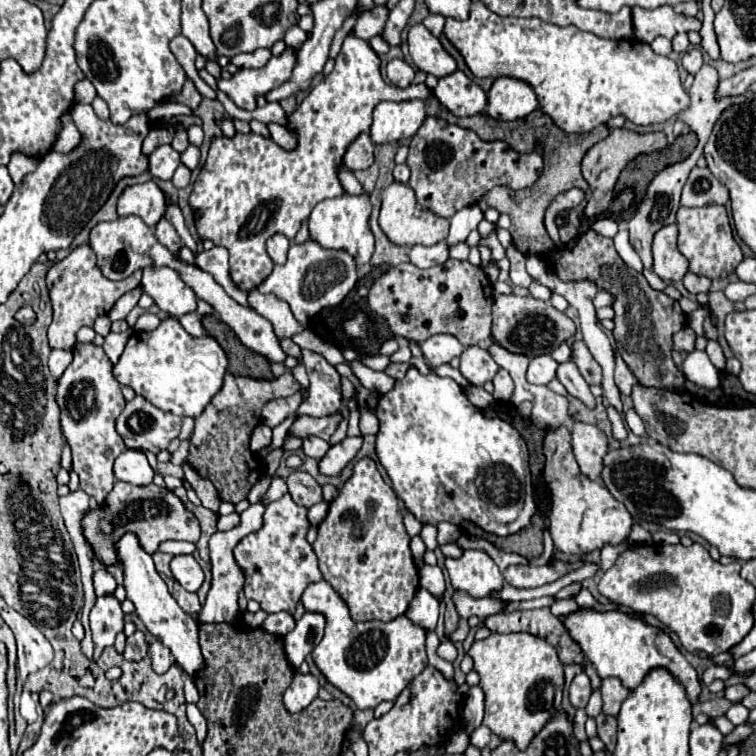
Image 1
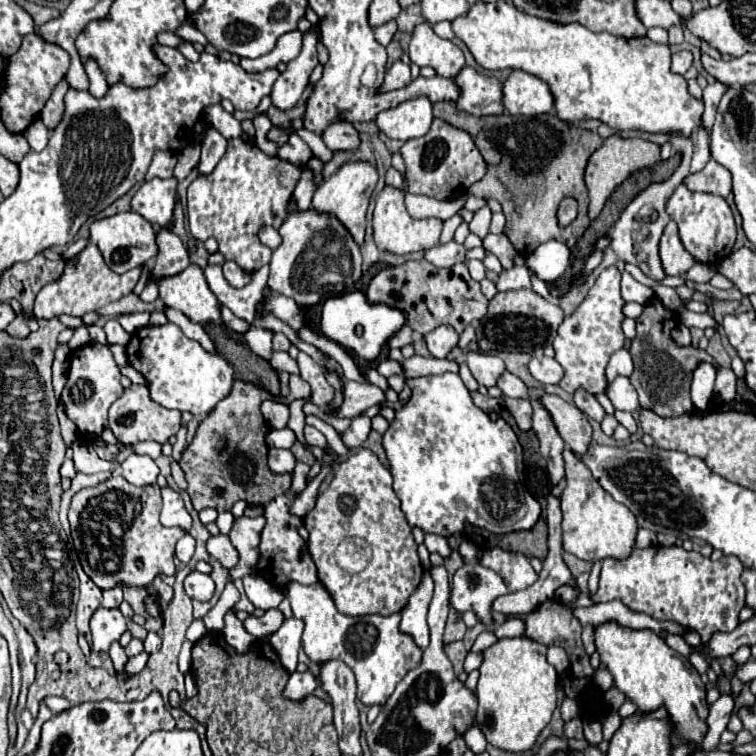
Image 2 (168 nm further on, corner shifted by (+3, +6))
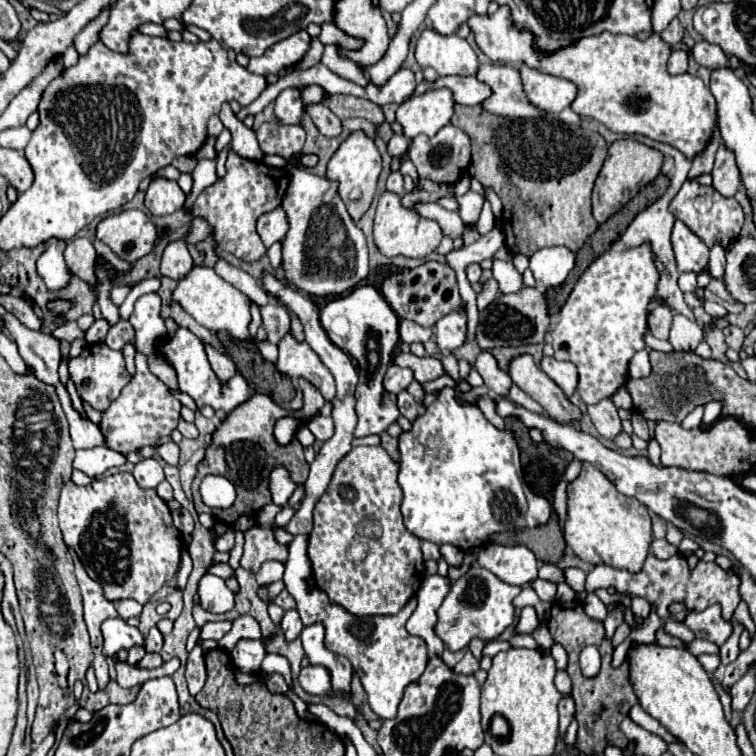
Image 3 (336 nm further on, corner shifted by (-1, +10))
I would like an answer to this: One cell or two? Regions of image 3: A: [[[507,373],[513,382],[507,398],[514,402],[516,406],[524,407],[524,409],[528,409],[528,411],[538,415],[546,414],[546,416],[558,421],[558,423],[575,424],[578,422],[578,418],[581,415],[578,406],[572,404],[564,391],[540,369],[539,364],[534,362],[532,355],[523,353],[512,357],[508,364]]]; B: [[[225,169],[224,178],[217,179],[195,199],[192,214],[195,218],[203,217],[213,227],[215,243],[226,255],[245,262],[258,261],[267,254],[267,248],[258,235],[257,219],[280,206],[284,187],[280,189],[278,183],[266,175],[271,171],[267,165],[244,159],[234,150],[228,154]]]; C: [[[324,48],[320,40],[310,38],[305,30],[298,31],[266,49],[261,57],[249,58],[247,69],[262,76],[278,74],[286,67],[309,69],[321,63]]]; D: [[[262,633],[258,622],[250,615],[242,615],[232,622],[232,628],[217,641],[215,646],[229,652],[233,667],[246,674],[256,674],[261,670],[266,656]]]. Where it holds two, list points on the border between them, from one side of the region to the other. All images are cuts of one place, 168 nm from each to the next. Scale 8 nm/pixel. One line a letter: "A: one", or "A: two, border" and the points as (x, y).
A: two, border (513, 384), (527, 392), (543, 408), (545, 413)
B: one
C: two, border (311, 38), (309, 47), (295, 67)
D: two, border (260, 640), (242, 638), (229, 652)

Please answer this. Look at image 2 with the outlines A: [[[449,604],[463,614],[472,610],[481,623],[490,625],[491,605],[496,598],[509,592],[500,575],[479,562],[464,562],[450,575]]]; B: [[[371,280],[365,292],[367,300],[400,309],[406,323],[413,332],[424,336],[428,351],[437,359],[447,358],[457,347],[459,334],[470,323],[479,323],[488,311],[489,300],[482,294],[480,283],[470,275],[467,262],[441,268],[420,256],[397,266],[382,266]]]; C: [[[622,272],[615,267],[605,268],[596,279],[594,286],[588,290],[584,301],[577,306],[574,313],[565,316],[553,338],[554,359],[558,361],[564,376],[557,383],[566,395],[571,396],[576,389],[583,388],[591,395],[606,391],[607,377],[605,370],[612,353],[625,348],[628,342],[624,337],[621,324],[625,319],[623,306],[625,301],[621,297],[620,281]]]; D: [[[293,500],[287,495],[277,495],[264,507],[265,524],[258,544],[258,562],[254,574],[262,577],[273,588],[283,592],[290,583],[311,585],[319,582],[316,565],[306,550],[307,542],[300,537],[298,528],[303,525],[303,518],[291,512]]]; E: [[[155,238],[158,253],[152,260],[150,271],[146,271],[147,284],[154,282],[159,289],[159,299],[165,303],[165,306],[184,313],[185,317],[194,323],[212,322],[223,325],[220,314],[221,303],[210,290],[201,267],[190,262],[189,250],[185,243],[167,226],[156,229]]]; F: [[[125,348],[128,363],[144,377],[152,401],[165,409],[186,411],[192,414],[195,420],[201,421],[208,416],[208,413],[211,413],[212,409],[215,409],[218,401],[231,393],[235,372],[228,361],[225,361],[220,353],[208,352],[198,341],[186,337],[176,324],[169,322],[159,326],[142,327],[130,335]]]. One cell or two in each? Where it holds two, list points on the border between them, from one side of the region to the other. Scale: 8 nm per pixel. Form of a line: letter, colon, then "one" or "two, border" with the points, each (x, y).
A: one
B: two, border (459, 333), (449, 324), (445, 323), (436, 326), (424, 336)
C: one
D: one
E: two, border (190, 264), (174, 274), (157, 279), (152, 277), (150, 271)
F: one

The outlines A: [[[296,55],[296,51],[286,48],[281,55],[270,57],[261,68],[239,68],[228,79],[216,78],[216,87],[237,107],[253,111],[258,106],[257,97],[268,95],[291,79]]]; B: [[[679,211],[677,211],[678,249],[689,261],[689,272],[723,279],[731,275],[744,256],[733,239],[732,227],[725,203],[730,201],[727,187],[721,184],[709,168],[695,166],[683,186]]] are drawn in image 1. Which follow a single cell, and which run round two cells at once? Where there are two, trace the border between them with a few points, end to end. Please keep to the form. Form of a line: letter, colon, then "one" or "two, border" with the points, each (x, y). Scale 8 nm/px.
A: one
B: two, border (724, 205), (713, 203), (693, 207), (681, 206)

